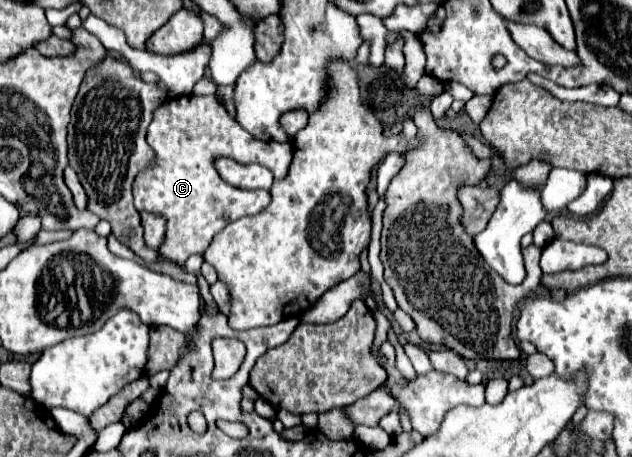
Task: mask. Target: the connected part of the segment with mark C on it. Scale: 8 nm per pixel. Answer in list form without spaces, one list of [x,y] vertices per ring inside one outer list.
[[[186,94],[186,96],[176,96],[176,98],[166,100],[162,106],[156,108],[146,136],[148,136],[148,144],[156,156],[154,156],[152,166],[142,170],[132,184],[134,206],[138,210],[160,212],[160,214],[168,216],[168,234],[166,234],[166,244],[164,244],[162,252],[172,260],[186,260],[192,254],[204,256],[212,238],[220,230],[224,230],[230,222],[234,222],[242,216],[258,214],[270,202],[268,190],[240,190],[240,188],[226,184],[214,168],[214,158],[226,154],[240,164],[252,164],[252,162],[262,164],[272,172],[274,180],[286,178],[286,172],[292,162],[292,144],[288,144],[288,142],[284,142],[284,144],[260,142],[260,140],[252,138],[246,130],[242,130],[242,126],[238,126],[238,122],[228,114],[228,110],[218,102],[216,96]]]

